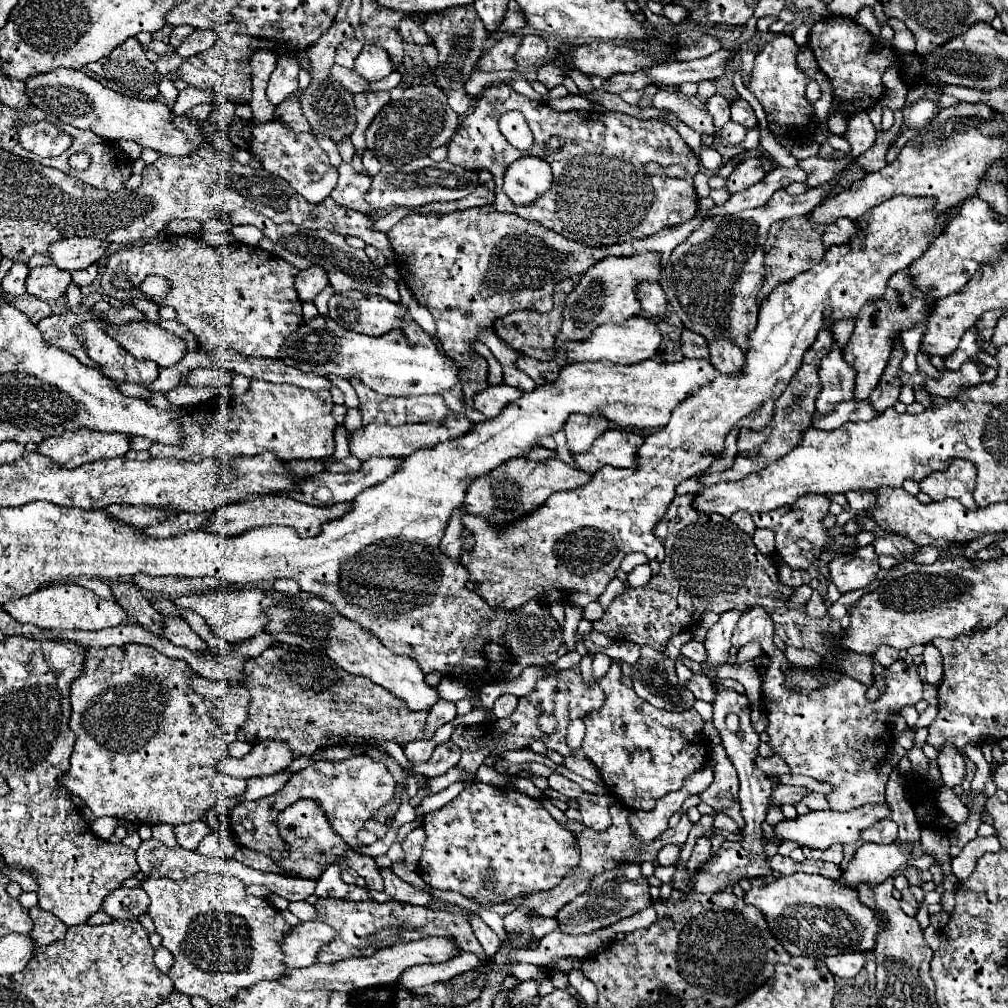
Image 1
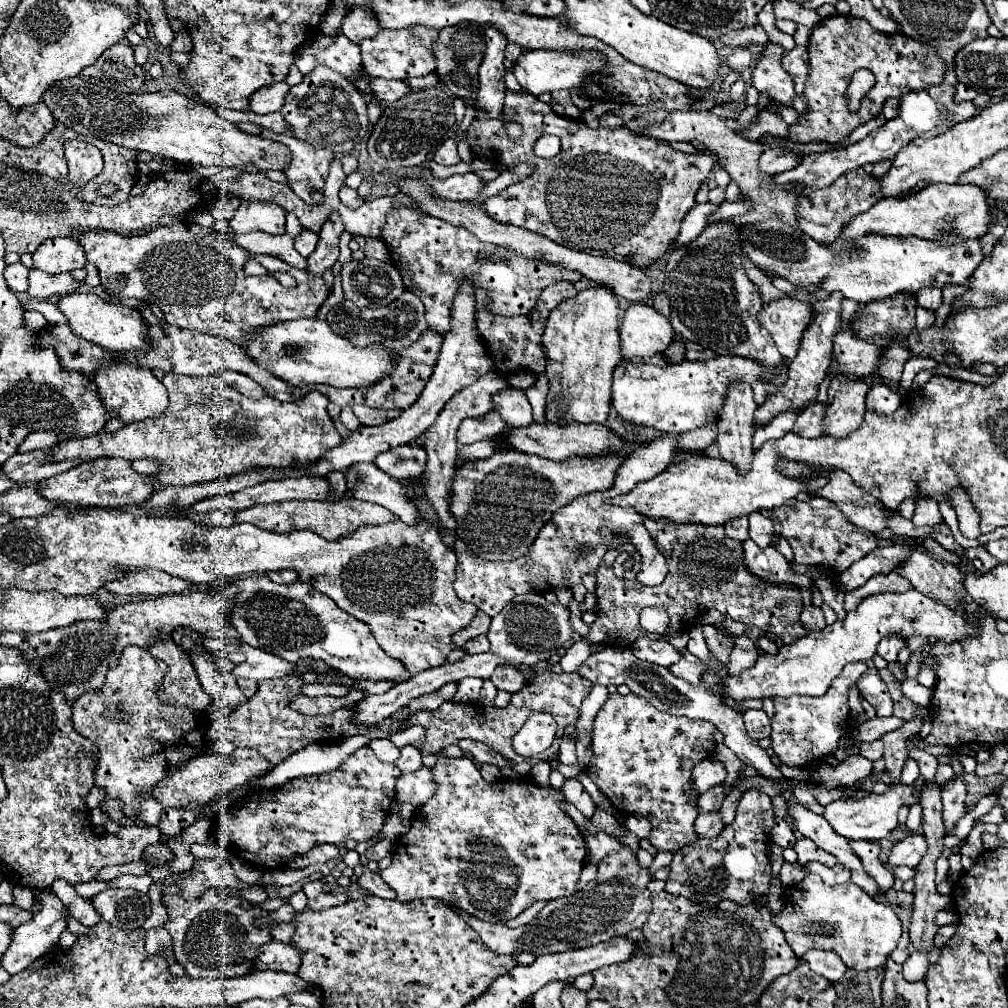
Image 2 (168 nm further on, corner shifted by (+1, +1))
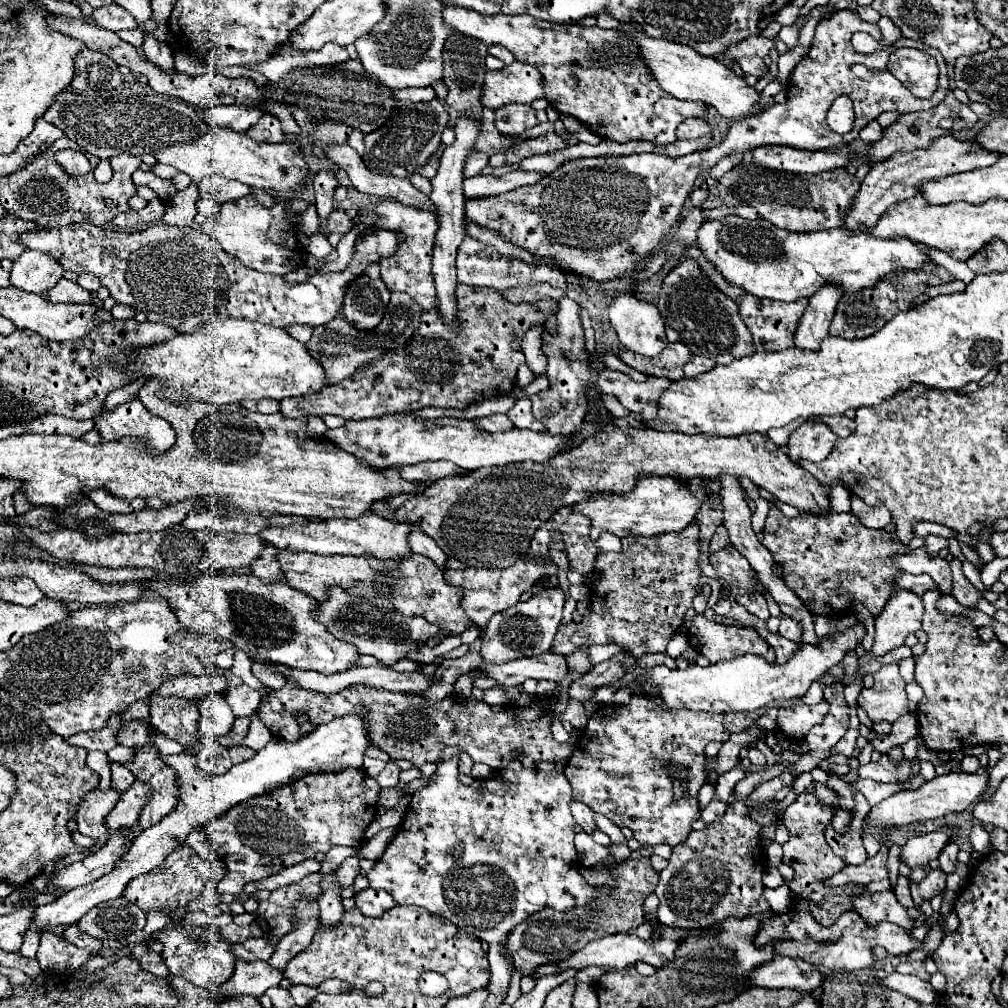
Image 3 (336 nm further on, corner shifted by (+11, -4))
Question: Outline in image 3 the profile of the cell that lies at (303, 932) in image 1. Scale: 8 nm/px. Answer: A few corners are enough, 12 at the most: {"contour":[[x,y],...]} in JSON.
{"contour":[[236,961],[220,997],[260,997],[280,985],[266,961]]}

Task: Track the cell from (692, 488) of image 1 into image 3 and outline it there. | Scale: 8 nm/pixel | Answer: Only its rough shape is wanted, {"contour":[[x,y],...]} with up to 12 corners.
{"contour":[[694,259],[660,289],[668,341],[696,355],[754,351],[734,299]]}

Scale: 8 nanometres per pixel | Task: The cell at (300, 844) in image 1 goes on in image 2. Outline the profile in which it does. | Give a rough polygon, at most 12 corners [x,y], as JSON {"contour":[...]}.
{"contour":[[368,868],[358,884],[378,898],[394,900],[396,892]]}

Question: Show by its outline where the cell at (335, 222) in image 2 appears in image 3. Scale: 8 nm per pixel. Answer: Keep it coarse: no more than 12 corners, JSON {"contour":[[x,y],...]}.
{"contour":[[318,171],[314,195],[324,233],[328,215],[334,211],[332,197],[338,187],[332,171]]}

